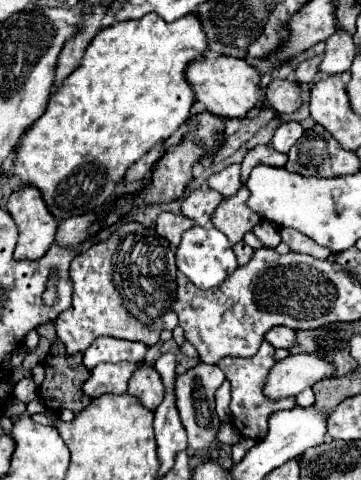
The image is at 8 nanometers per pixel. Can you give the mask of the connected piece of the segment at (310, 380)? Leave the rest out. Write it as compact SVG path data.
M296 354L276 362L264 384L264 396L268 400L280 400L284 396L296 396L308 386L314 386L322 378L334 376L332 364L312 354Z

